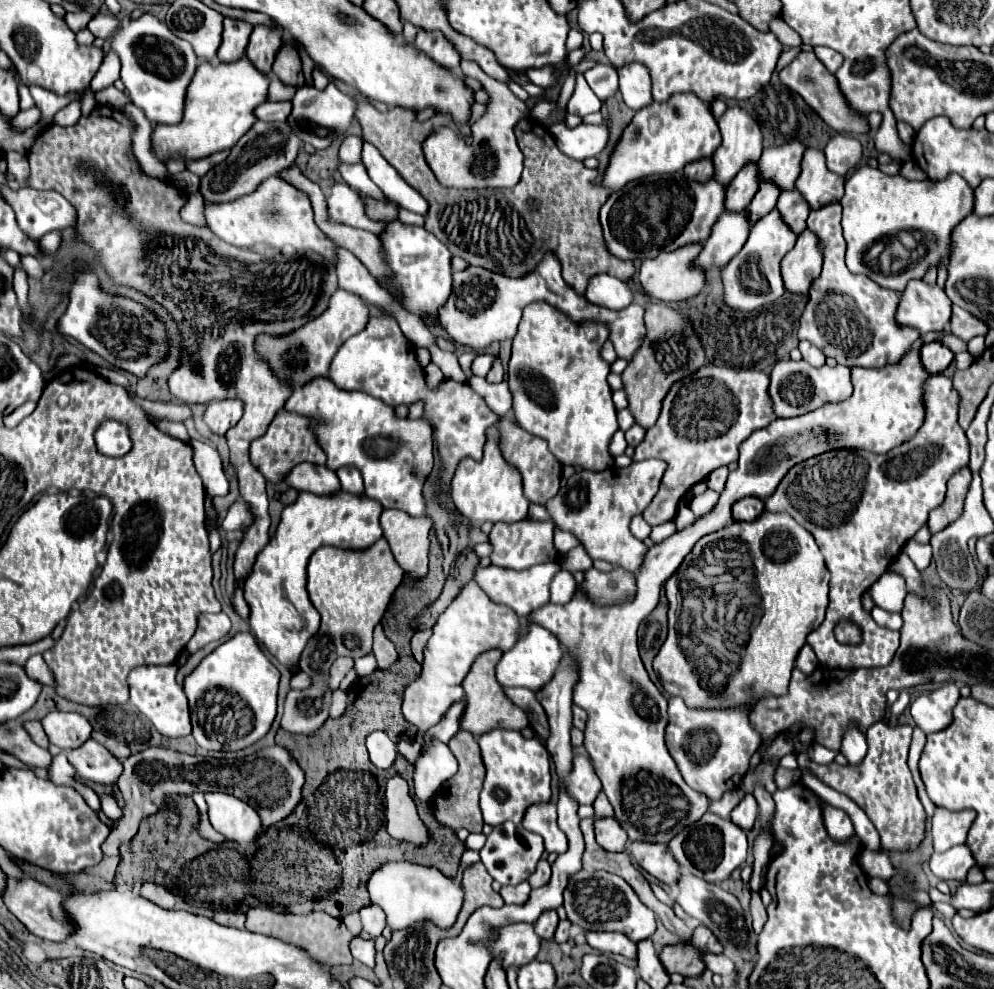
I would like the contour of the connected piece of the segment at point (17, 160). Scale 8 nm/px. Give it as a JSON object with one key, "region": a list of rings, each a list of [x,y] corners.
{"region":[[[7,152],[5,154],[7,161],[7,172],[21,184],[25,186],[27,174],[29,174],[29,164],[27,164],[27,156],[19,154],[19,152]]]}

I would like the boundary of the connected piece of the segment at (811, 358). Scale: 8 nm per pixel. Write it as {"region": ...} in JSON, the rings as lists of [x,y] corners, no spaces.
{"region":[[[803,340],[803,342],[799,342],[799,350],[801,350],[801,354],[803,354],[803,360],[807,360],[811,366],[823,366],[825,364],[825,356],[823,356],[823,352],[819,350],[819,348],[815,348],[811,342],[807,342],[807,340]]]}

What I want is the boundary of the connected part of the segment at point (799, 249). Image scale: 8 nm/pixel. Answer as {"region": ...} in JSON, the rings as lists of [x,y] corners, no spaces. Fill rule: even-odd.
{"region":[[[813,232],[799,234],[795,246],[781,260],[781,276],[785,290],[795,294],[807,294],[809,284],[821,272],[821,250]]]}

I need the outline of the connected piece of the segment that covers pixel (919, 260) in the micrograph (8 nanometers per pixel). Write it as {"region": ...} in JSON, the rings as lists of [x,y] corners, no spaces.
{"region":[[[859,166],[845,178],[841,206],[847,268],[901,294],[909,280],[923,278],[931,266],[947,264],[951,234],[973,212],[975,194],[959,174],[949,174],[945,180],[913,182],[903,176],[887,176],[877,168]]]}

